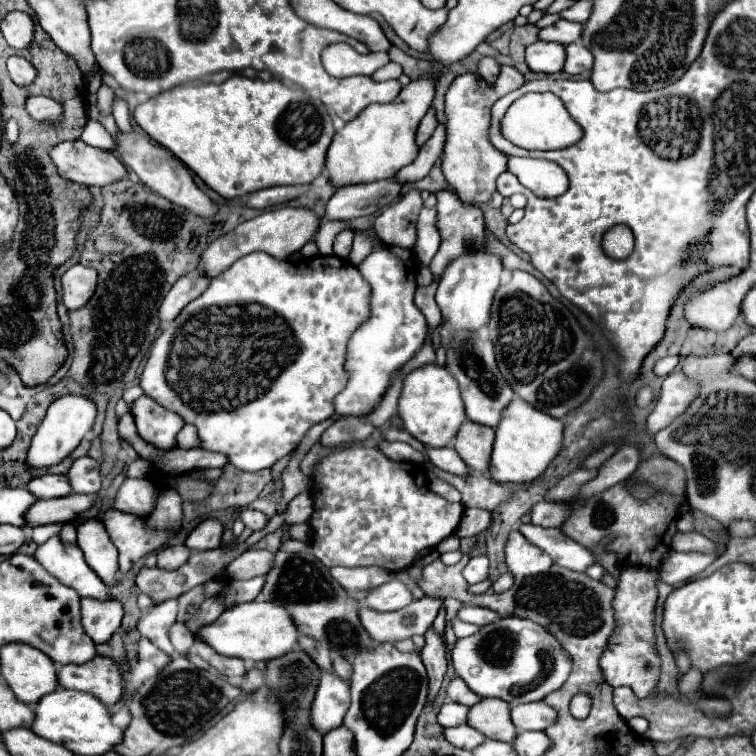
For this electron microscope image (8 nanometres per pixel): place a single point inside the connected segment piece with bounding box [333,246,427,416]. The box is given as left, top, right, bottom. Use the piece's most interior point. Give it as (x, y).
(395, 329)

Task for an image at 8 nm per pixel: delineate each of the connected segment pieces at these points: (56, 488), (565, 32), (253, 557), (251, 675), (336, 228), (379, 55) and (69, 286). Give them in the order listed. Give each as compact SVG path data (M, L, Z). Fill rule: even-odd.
M43 474L29 480L25 486L29 492L33 492L35 498L59 498L71 492L67 476L63 474Z
M557 20L555 24L539 30L539 40L559 42L559 44L567 46L567 44L571 44L571 42L581 38L581 28L583 28L583 24L573 24L573 22L567 22L567 20Z
M247 550L227 568L227 576L233 580L249 580L255 576L267 576L273 568L275 554L269 550Z
M251 668L251 670L247 672L247 682L245 682L243 690L245 690L245 692L253 692L253 690L257 690L259 686L265 686L265 676L261 674L261 670Z
M330 221L321 224L316 237L316 245L318 247L319 254L322 256L334 255L332 244L337 234L339 234L339 232L345 229L352 229L352 228L342 221Z
M346 43L331 44L321 54L325 70L337 78L352 75L371 76L377 68L387 64L387 60L387 52L373 52L369 56L363 56Z
M75 264L63 274L61 284L63 304L67 306L67 310L79 310L93 298L97 290L97 270L83 264Z

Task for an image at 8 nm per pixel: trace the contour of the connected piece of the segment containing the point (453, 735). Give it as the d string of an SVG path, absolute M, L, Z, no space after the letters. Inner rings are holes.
M467 724L445 728L445 738L449 740L451 746L463 748L463 750L473 750L477 744L481 744L485 740L485 736L481 736L481 732L477 732L475 728L471 728Z

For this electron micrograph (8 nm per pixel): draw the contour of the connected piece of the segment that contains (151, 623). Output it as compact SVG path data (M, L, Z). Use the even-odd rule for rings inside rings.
M167 600L151 608L151 612L139 620L137 628L141 636L149 638L157 648L173 654L173 644L169 640L169 628L177 622L177 600Z

